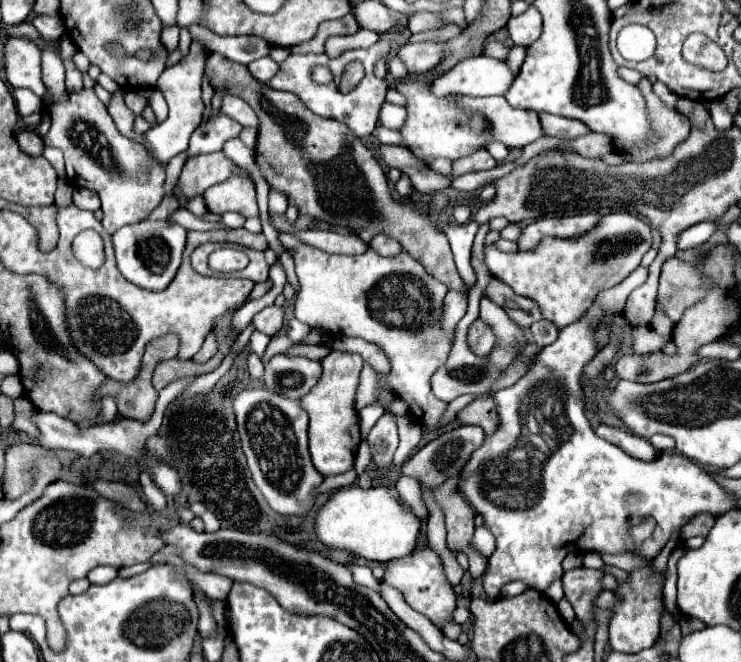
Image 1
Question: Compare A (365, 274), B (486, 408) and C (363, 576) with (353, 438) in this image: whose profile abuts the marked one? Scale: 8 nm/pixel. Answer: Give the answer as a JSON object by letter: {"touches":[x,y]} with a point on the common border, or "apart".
{"A":{"touches":[356,389]},"B":"apart","C":"apart"}

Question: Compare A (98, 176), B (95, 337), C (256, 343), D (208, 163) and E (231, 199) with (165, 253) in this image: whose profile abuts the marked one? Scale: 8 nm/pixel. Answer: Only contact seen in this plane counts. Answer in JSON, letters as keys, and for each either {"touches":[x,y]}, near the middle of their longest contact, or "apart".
{"A":{"touches":[129,223]},"B":{"touches":[150,289]},"C":"apart","D":"apart","E":"apart"}

